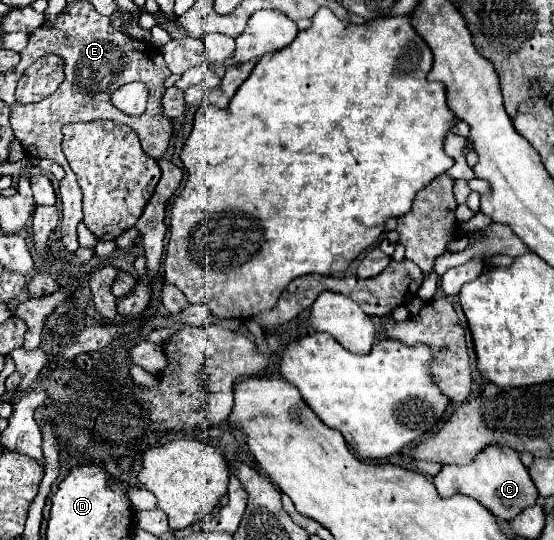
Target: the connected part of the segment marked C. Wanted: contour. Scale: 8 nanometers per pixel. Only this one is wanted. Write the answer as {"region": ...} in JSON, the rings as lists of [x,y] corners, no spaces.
{"region":[[[488,447],[474,459],[474,463],[464,467],[444,465],[442,471],[434,477],[434,485],[440,497],[446,499],[456,493],[468,495],[504,521],[514,519],[524,507],[534,505],[538,501],[538,491],[528,475],[528,469],[522,465],[518,453],[510,447]]]}

